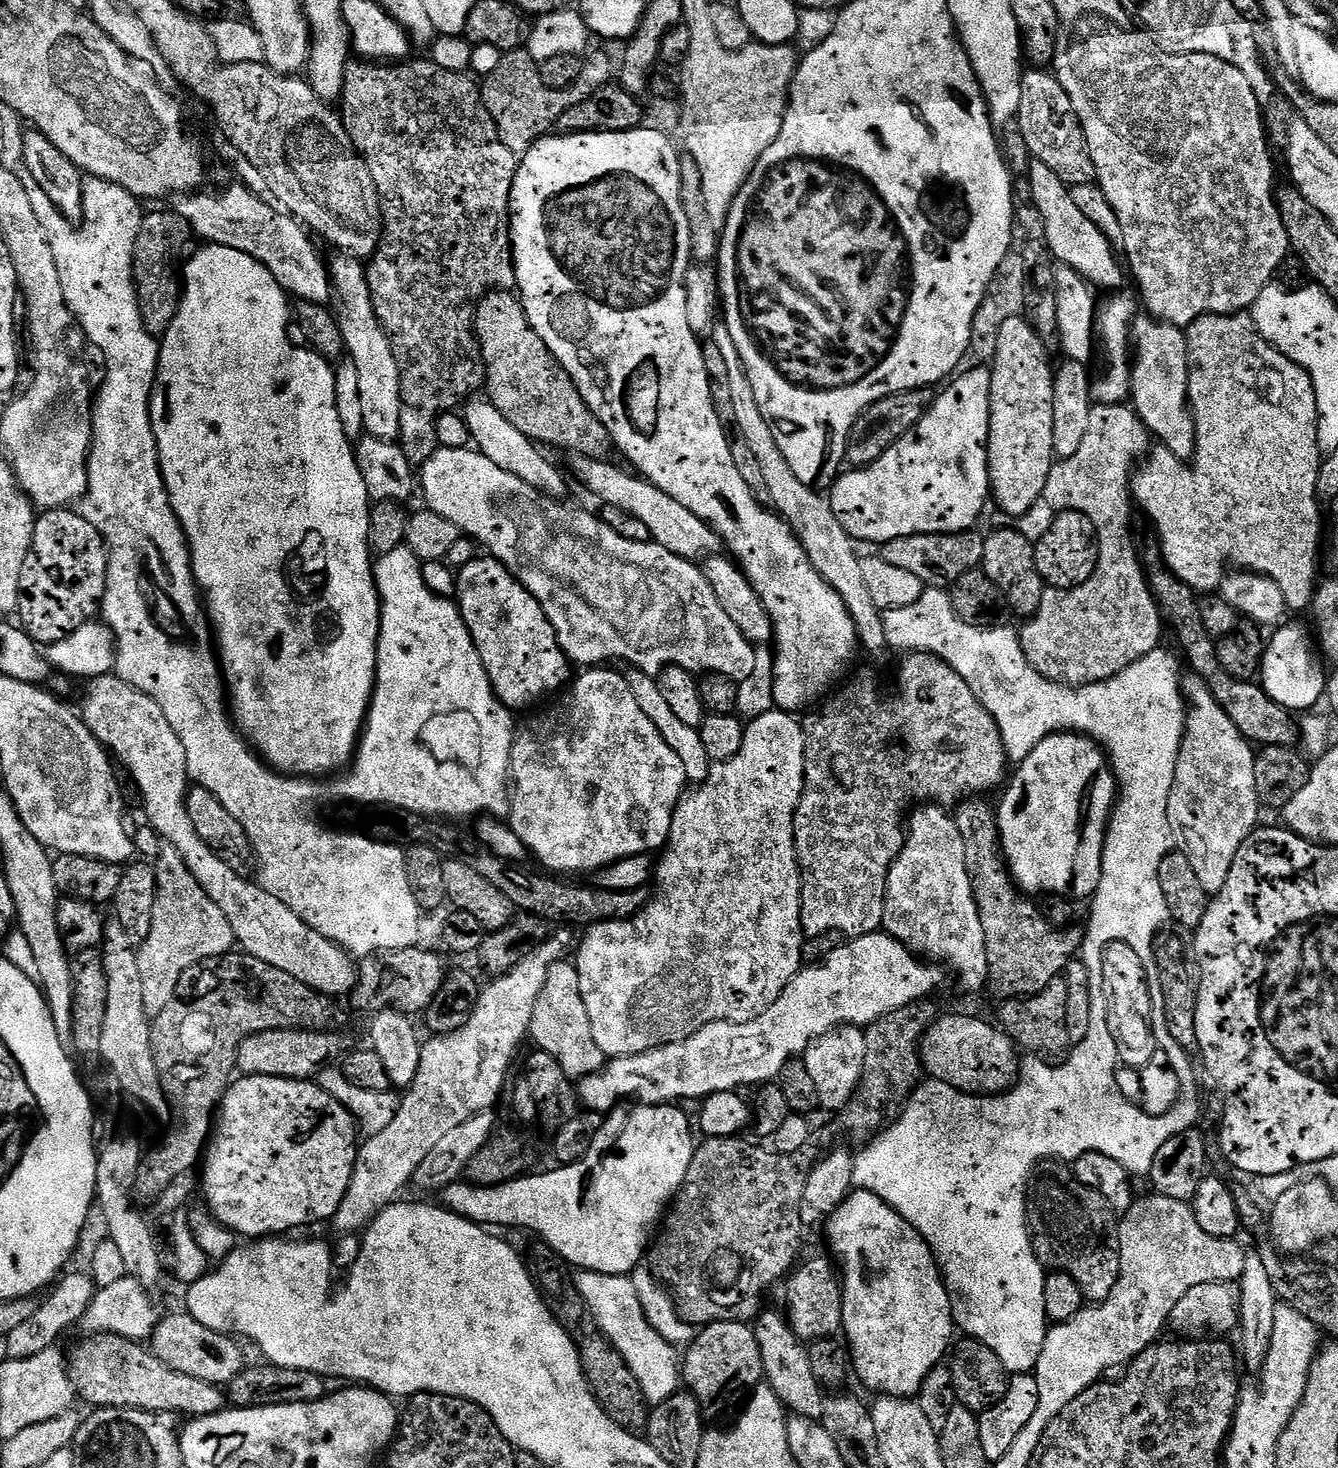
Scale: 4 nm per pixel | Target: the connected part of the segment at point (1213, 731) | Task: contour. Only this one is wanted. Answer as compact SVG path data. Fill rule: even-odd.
M1185 675L1182 691L1186 705L1184 738L1168 803L1170 830L1179 851L1190 858L1202 890L1215 894L1226 886L1234 854L1261 823L1262 805L1254 786L1256 752L1238 726L1230 722L1226 710L1218 706L1218 698L1210 694L1210 686L1201 676Z

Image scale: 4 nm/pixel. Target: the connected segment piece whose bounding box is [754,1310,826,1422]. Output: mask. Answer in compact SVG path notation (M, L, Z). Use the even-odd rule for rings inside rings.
M761 1311L754 1321L754 1327L758 1350L762 1354L764 1380L768 1387L774 1390L774 1394L789 1413L800 1416L803 1420L823 1421L826 1392L818 1379L814 1378L805 1341L792 1333L792 1328L781 1313L779 1316L776 1312Z

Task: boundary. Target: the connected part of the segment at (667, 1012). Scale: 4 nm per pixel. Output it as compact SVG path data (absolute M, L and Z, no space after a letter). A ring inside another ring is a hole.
M773 710L762 714L761 717L756 717L753 720L747 721L744 737L742 738L742 750L738 750L738 754L734 754L734 758L730 758L721 764L713 763L710 774L706 779L698 785L689 787L681 796L678 806L672 815L672 825L670 826L670 834L668 835L668 842L664 845L662 851L659 853L658 859L654 864L654 885L656 884L656 892L654 888L654 895L649 899L648 904L641 910L637 916L633 916L631 920L611 920L610 922L602 922L601 924L594 924L591 928L583 933L584 936L579 937L578 947L575 949L576 957L574 963L576 966L576 973L578 974L578 986L580 987L580 994L582 1002L586 1006L586 1015L590 1018L590 1031L594 1036L594 1042L598 1044L598 1050L602 1050L602 1054L606 1058L615 1058L618 1056L633 1056L634 1054L642 1054L643 1052L652 1052L656 1048L661 1048L667 1044L681 1044L686 1038L690 1038L694 1034L698 1034L698 1030L702 1030L707 1024L713 1024L719 1020L725 1020L731 1024L745 1024L754 1018L758 1018L764 1013L771 1004L778 1002L778 998L786 990L786 986L791 982L802 967L804 959L804 941L806 939L804 934L804 927L800 921L800 859L796 857L796 839L794 838L794 818L798 810L798 802L802 798L802 790L804 789L804 725L793 713Z

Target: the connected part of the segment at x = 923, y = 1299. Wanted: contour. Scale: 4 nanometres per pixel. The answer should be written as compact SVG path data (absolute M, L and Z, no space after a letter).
M859 1190L849 1192L845 1200L832 1211L831 1216L826 1221L827 1228L828 1244L832 1247L833 1252L831 1255L838 1265L838 1275L844 1289L842 1336L846 1341L847 1351L850 1353L851 1367L853 1369L856 1367L856 1372L864 1379L865 1386L870 1391L876 1392L875 1394L897 1398L915 1397L920 1391L922 1382L926 1382L926 1374L930 1374L930 1370L934 1370L934 1366L938 1366L949 1355L954 1344L954 1339L952 1340L952 1332L954 1333L952 1298L948 1289L944 1287L944 1278L940 1275L940 1267L937 1266L936 1259L932 1257L930 1246L922 1238L922 1234L918 1234L918 1230L914 1230L914 1226L910 1226L910 1222L906 1222L906 1218L902 1218L902 1214L898 1214L886 1202L882 1202L882 1198Z

